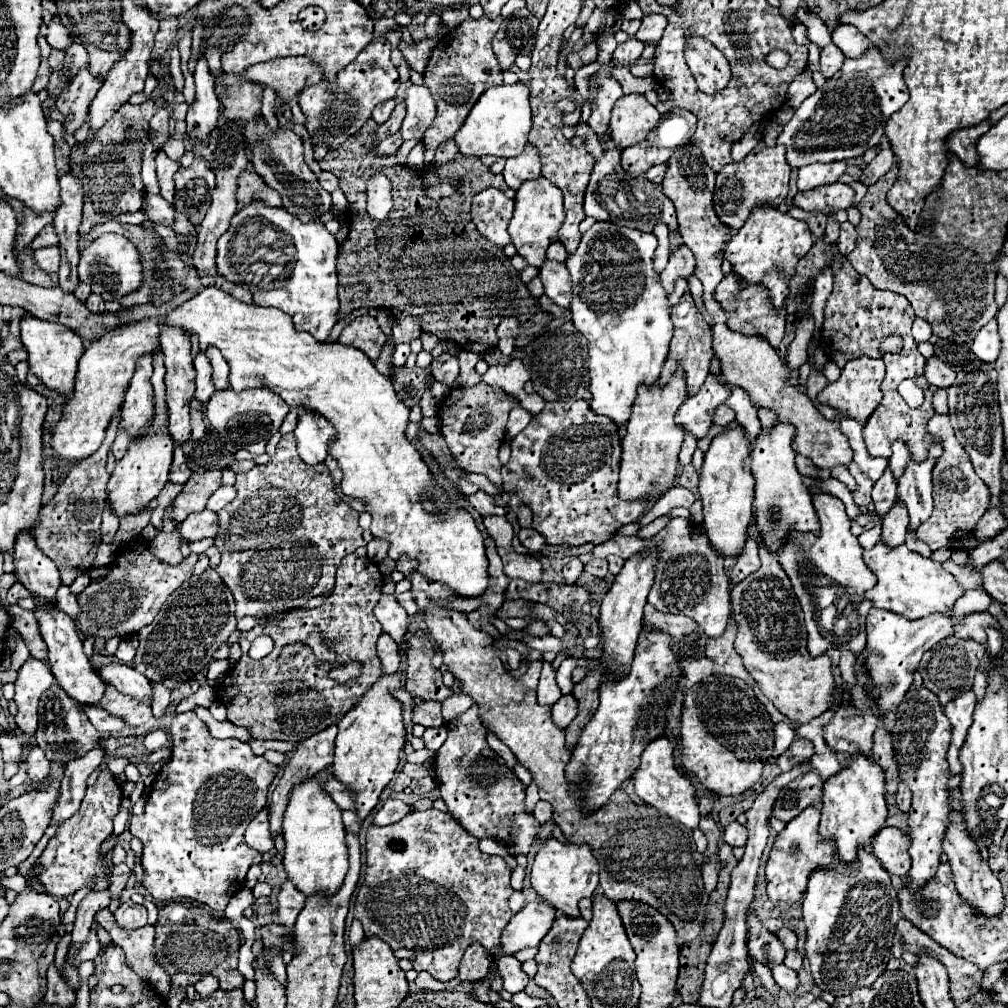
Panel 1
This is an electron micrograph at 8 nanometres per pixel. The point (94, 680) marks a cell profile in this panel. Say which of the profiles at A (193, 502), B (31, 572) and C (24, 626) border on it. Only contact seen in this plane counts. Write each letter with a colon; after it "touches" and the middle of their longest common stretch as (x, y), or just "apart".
A: apart
B: touches (46, 603)
C: touches (41, 633)

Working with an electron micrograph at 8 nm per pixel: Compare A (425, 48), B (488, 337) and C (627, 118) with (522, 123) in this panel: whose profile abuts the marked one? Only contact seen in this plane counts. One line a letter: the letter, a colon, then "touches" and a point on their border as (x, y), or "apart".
A: apart
B: touches (469, 156)
C: apart

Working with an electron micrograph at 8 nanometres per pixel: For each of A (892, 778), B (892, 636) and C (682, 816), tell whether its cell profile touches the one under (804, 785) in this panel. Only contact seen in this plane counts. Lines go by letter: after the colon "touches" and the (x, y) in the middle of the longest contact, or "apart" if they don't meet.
A: apart
B: apart
C: apart

